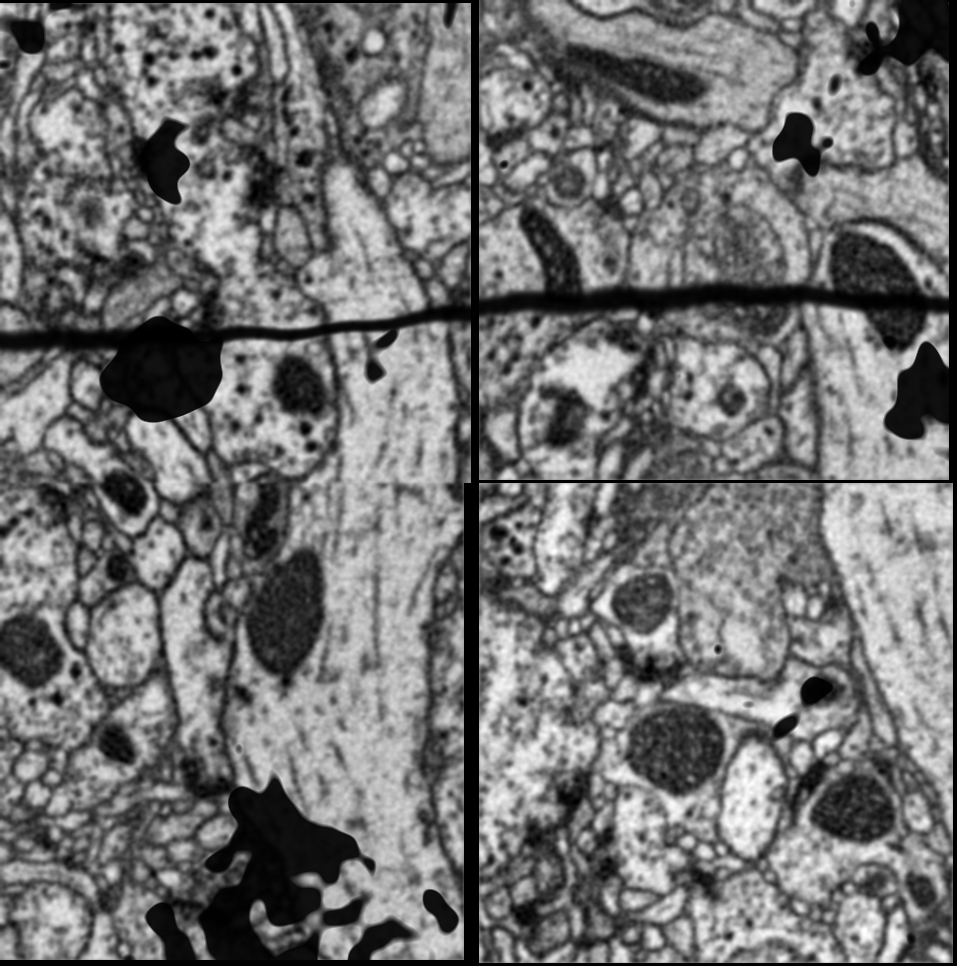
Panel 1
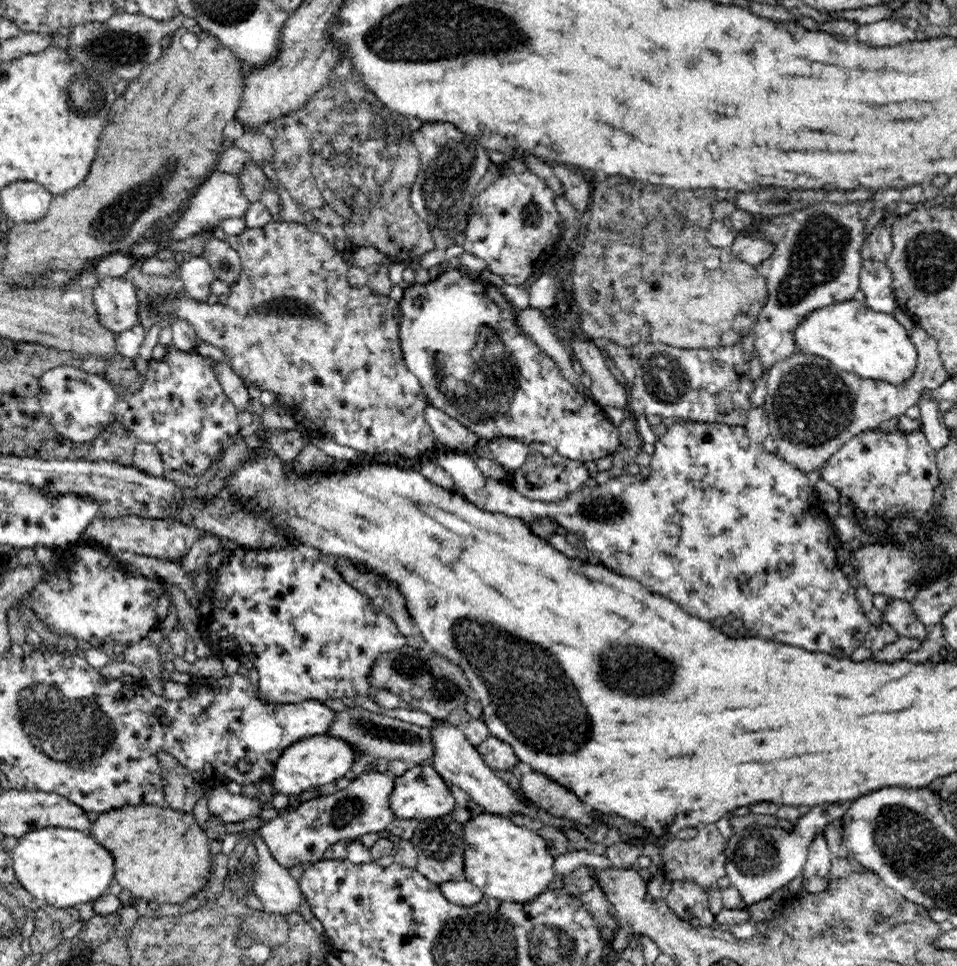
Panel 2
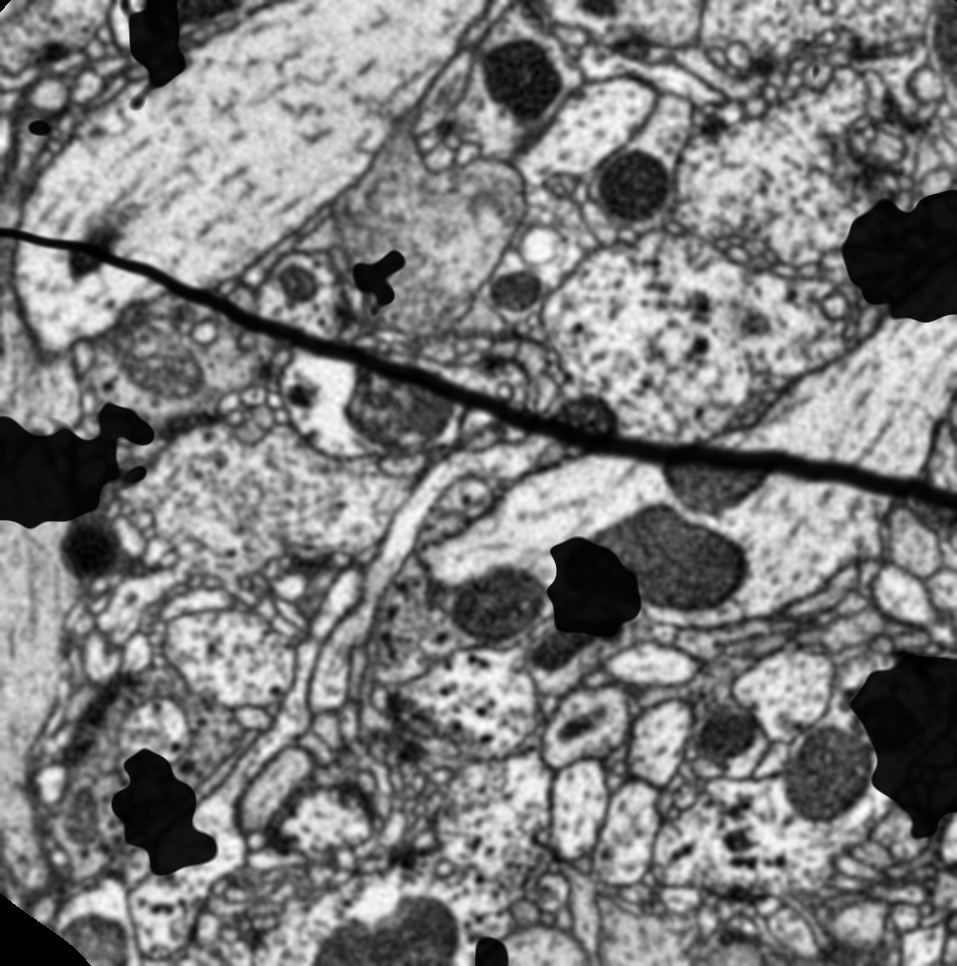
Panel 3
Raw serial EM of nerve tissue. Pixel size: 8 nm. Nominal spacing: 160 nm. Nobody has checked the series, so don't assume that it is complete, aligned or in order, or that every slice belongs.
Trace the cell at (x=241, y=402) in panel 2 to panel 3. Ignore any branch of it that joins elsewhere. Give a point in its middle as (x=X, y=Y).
(x=195, y=599)

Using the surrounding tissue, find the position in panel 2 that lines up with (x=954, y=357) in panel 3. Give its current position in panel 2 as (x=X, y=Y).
(x=903, y=751)

